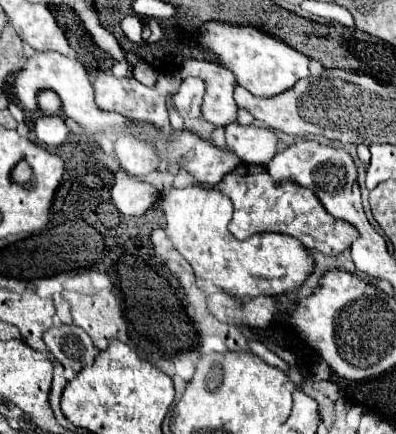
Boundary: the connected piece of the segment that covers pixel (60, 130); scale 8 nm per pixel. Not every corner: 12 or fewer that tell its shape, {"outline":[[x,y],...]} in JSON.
{"outline":[[41,116],[34,126],[37,139],[62,145],[68,134],[60,116]]}

